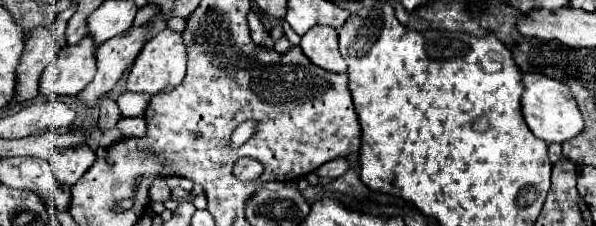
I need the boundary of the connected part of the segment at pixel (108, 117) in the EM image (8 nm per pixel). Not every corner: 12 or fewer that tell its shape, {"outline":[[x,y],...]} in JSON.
{"outline":[[108,96],[100,100],[98,128],[114,128],[120,112]]}

